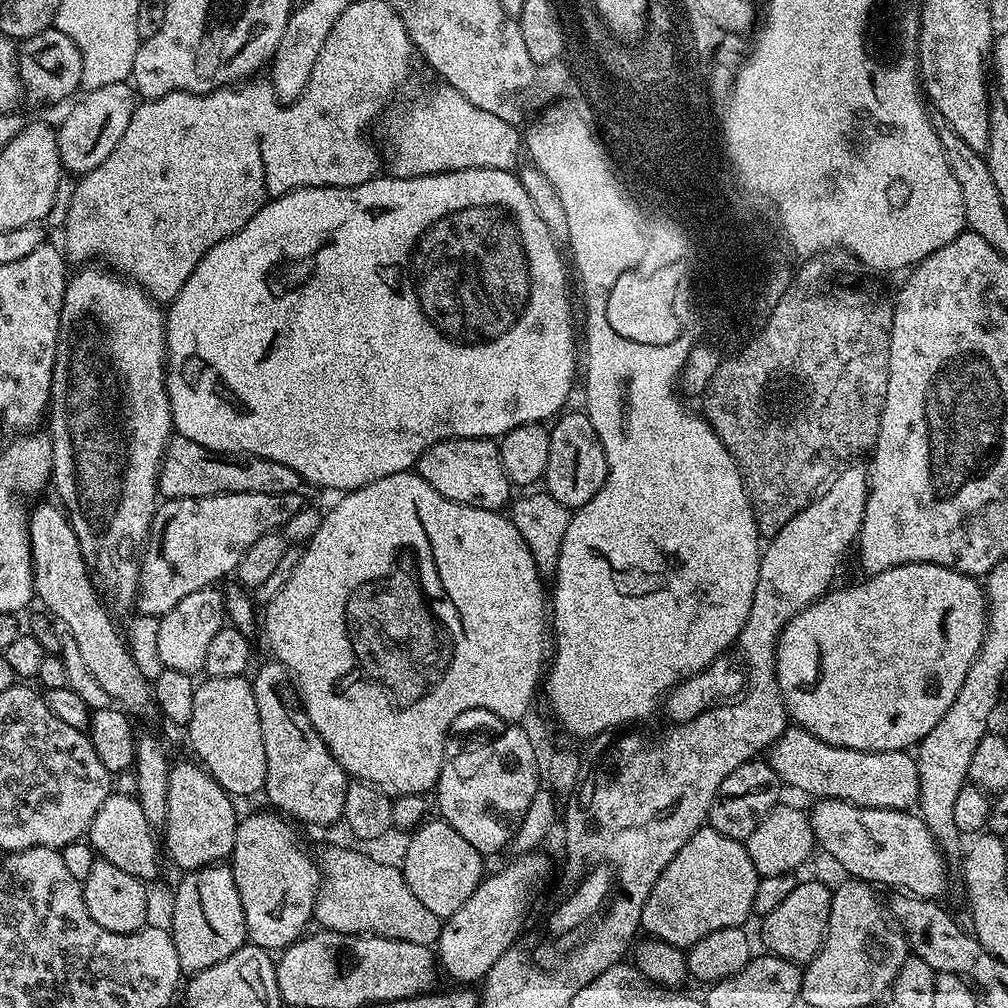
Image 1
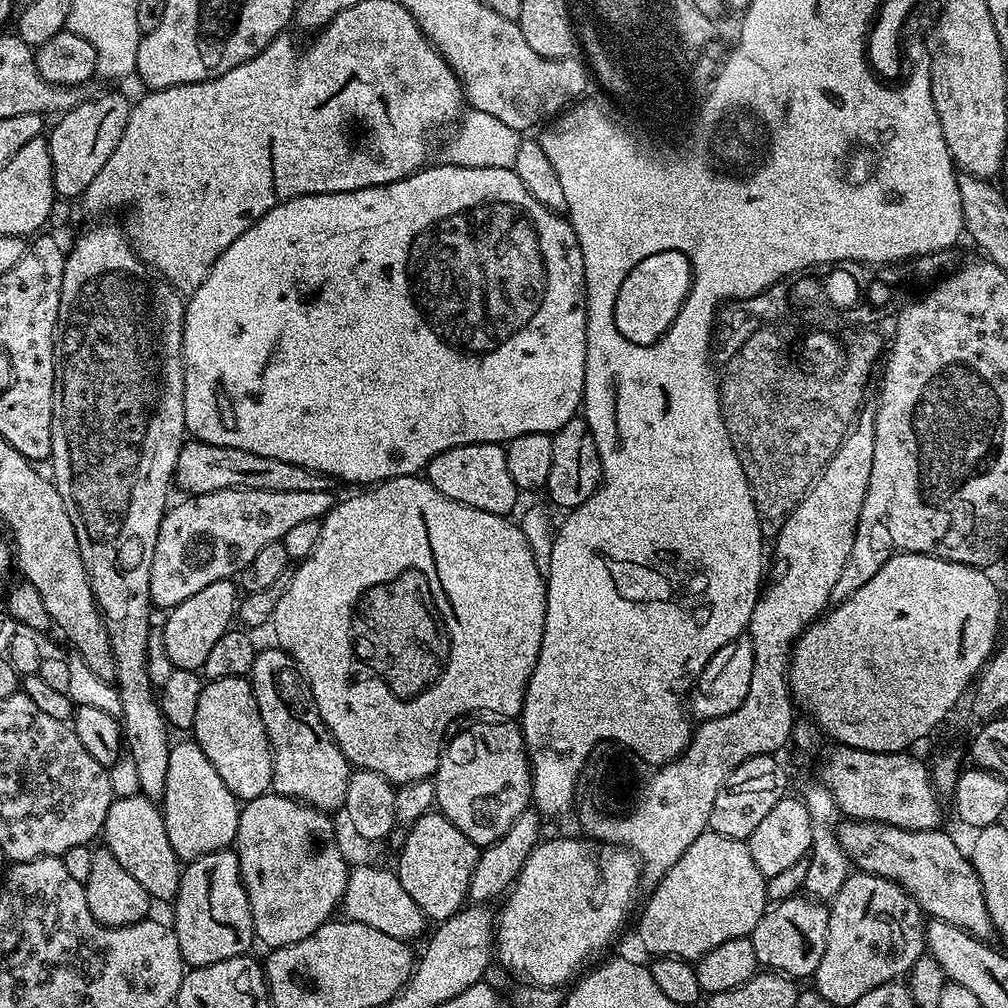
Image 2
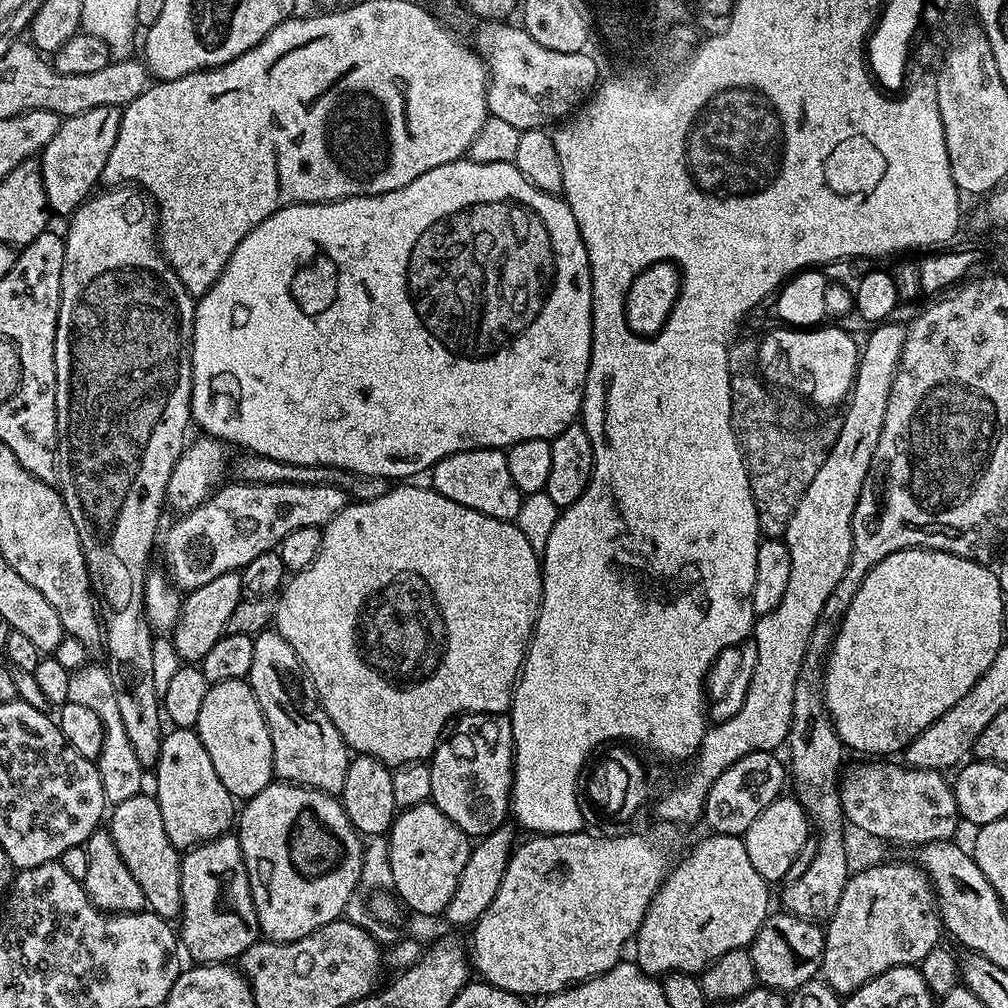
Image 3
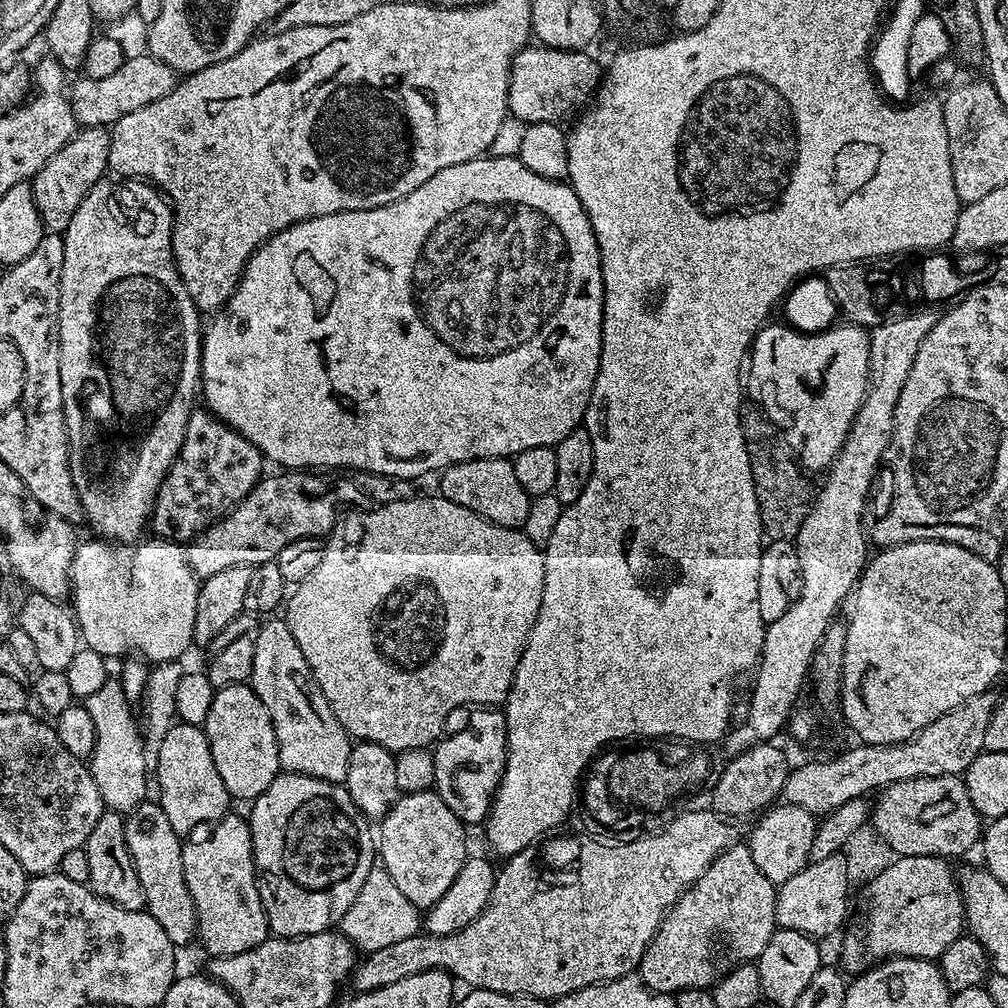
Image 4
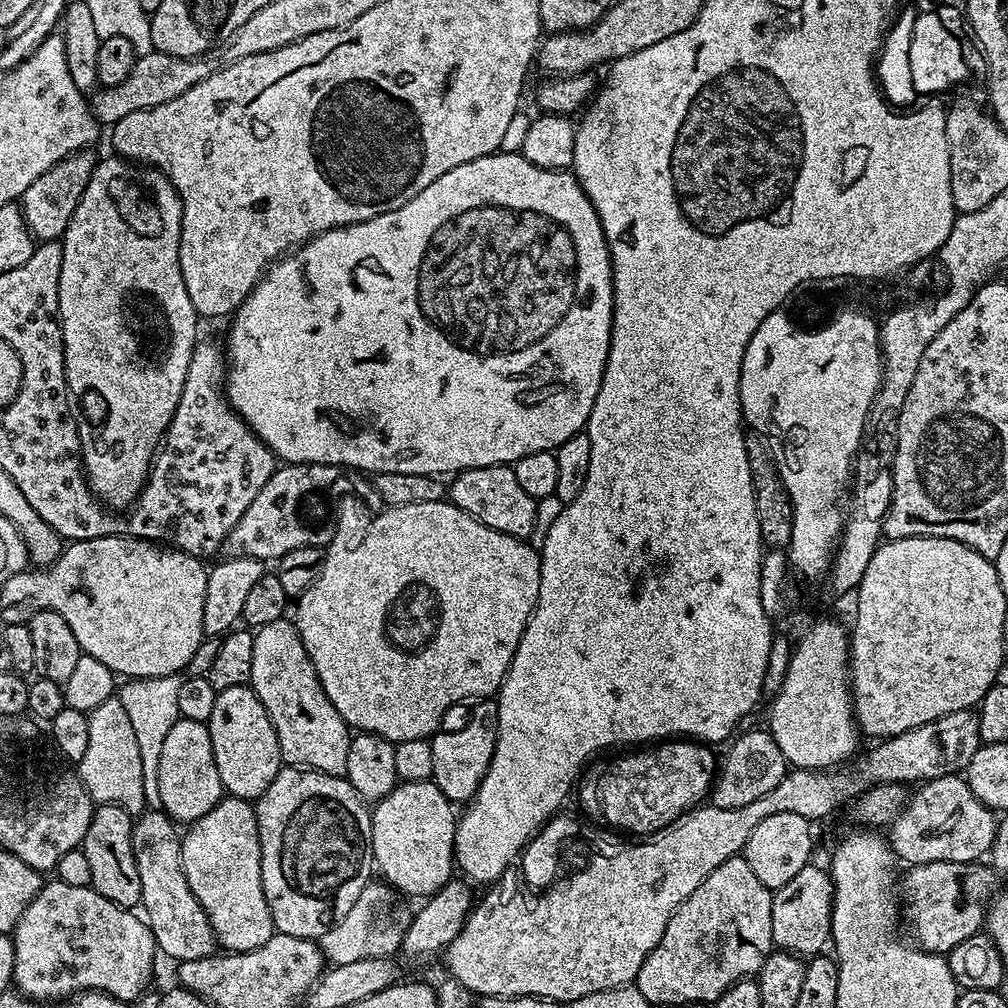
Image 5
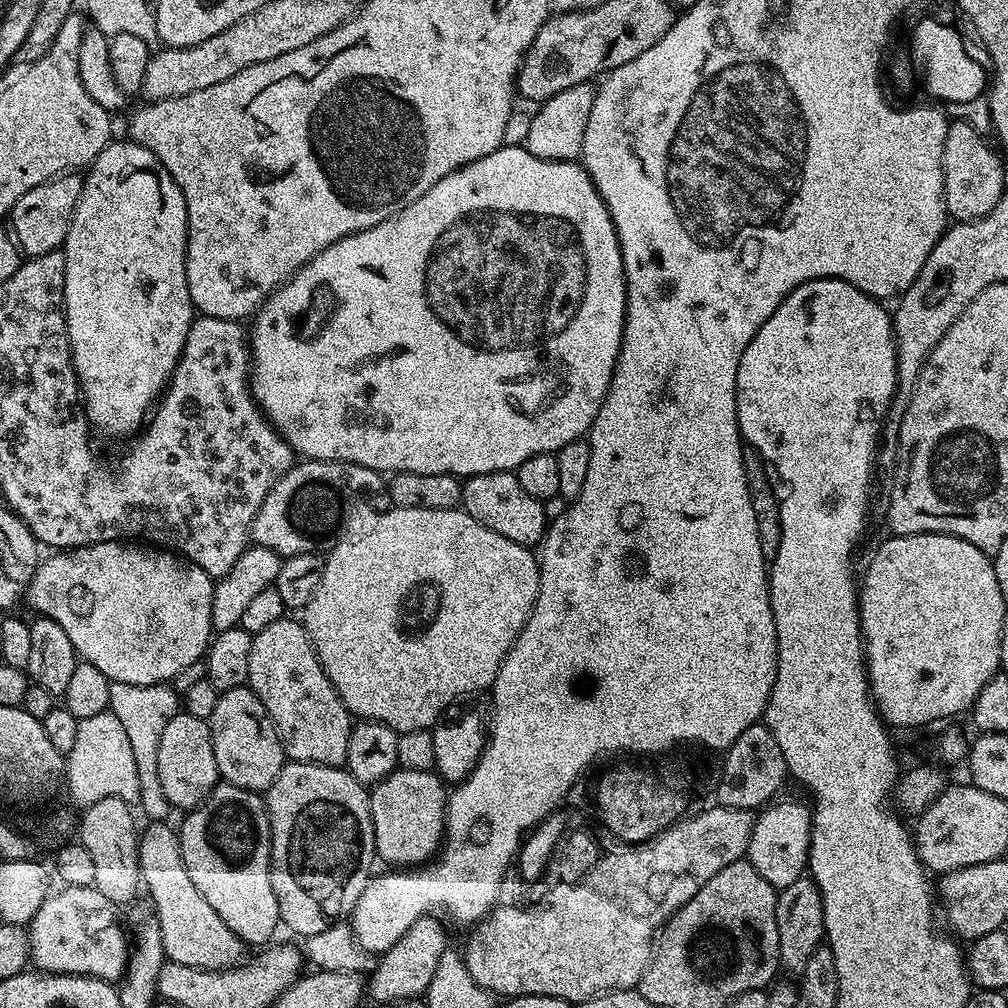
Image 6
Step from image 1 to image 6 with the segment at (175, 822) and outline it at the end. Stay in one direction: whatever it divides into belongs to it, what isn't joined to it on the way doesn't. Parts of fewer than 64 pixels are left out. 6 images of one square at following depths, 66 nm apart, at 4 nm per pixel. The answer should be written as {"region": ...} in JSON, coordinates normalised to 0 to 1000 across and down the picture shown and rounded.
{"region":[[[182,704],[169,712],[165,724],[161,724],[161,736],[157,736],[157,772],[161,772],[161,785],[172,803],[195,802],[209,788],[218,774],[218,765],[212,752],[207,715],[192,712],[192,708]]]}

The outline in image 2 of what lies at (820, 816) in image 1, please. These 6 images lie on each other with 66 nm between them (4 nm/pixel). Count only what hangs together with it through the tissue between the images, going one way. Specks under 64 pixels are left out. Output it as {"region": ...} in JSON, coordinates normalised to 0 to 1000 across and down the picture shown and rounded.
{"region":[[[840,812],[834,813],[828,822],[835,843],[852,864],[886,873],[913,896],[924,912],[942,915],[974,934],[985,928],[974,875],[970,875],[970,867],[957,842],[955,845],[944,834],[942,826],[933,821],[908,825],[866,813]]]}

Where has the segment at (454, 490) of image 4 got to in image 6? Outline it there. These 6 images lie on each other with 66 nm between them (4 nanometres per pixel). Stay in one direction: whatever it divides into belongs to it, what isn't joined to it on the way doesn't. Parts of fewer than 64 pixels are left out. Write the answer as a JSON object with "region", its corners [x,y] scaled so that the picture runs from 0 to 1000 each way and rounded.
{"region":[[[511,467],[463,473],[458,480],[458,504],[466,510],[466,514],[490,526],[490,530],[498,530],[498,534],[506,534],[506,538],[521,542],[535,541],[546,519],[546,512],[540,509],[541,501],[526,494],[526,490],[522,490],[518,482],[514,482]]]}

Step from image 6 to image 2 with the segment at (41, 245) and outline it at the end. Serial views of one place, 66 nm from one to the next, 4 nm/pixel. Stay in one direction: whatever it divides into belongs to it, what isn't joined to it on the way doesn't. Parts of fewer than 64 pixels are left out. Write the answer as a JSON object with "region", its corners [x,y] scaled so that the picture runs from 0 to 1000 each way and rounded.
{"region":[[[107,91],[104,95],[85,97],[76,107],[63,112],[60,119],[47,132],[46,138],[50,157],[52,158],[52,176],[57,195],[82,195],[85,185],[93,181],[97,169],[101,169],[105,157],[113,153],[113,145],[121,138],[121,129],[125,129],[129,99],[118,95],[115,91]]]}

